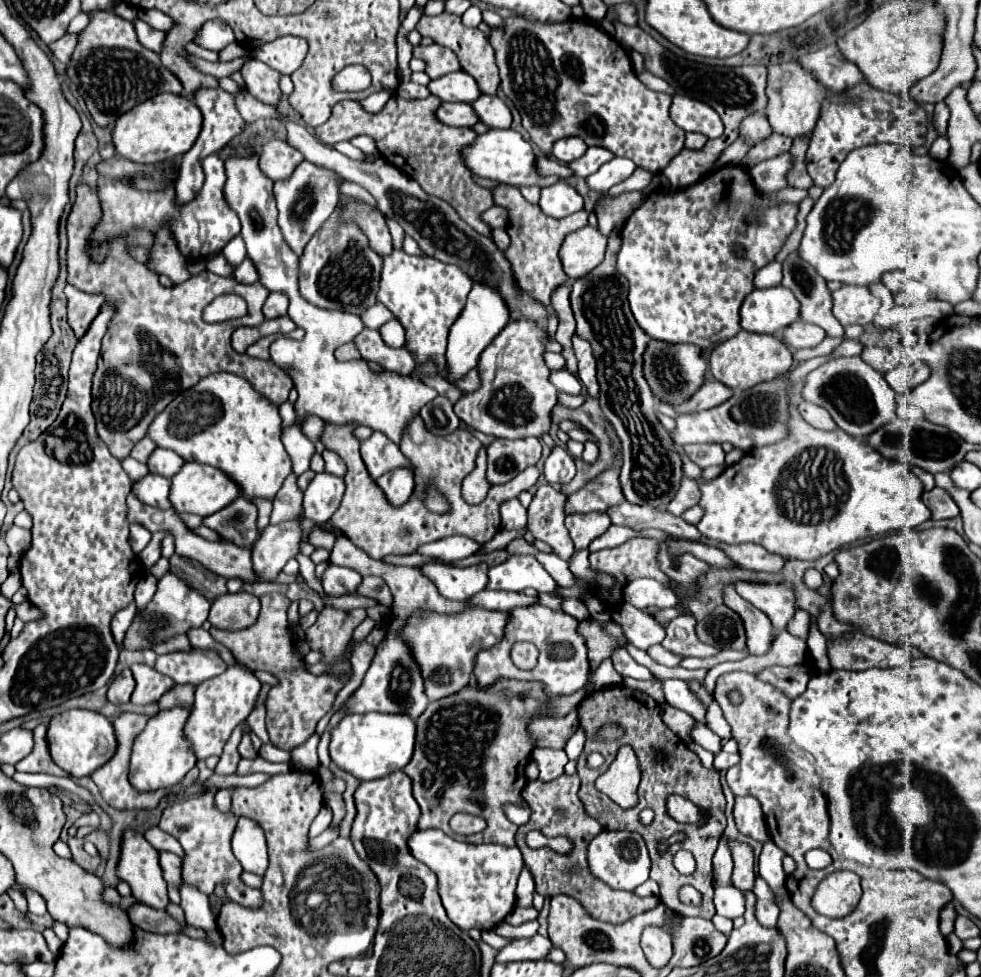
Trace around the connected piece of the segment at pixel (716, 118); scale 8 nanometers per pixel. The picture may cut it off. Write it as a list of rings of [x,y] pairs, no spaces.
[[[673,94],[671,118],[685,132],[701,132],[707,138],[719,138],[725,130],[721,116],[705,102],[697,102],[685,94]]]

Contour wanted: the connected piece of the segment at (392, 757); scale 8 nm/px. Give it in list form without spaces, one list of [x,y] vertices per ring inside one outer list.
[[[351,714],[345,716],[333,730],[329,754],[337,768],[355,776],[357,780],[383,778],[395,770],[403,770],[413,754],[413,728],[415,720],[401,714]]]

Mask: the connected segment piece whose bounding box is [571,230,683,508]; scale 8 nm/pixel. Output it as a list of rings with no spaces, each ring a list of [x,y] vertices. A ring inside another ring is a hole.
[[[613,230],[609,236],[609,246],[607,246],[607,256],[601,262],[599,268],[595,268],[593,274],[587,274],[585,278],[575,280],[573,290],[571,290],[571,308],[577,320],[577,330],[575,334],[579,338],[585,338],[591,348],[593,348],[593,356],[597,358],[597,380],[601,386],[599,392],[599,400],[601,400],[601,410],[605,414],[605,418],[613,424],[621,446],[623,446],[623,466],[621,466],[621,488],[625,494],[627,502],[635,502],[635,504],[645,504],[645,506],[653,506],[653,508],[663,508],[667,506],[683,480],[683,462],[681,456],[675,448],[675,442],[671,438],[671,434],[663,428],[663,424],[657,418],[657,410],[655,410],[655,398],[649,390],[649,384],[643,378],[643,370],[641,370],[641,354],[649,342],[647,334],[637,326],[631,310],[629,310],[629,302],[627,302],[627,280],[623,276],[617,274],[615,270],[615,258],[617,258],[617,250],[621,246],[621,236],[619,230]]]

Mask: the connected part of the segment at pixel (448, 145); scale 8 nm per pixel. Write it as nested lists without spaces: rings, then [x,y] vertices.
[[[393,96],[381,112],[367,114],[359,108],[359,102],[343,100],[335,104],[331,118],[325,124],[317,126],[315,132],[323,144],[351,140],[359,134],[371,136],[375,140],[379,154],[385,160],[389,160],[389,164],[397,166],[399,170],[403,170],[403,174],[417,180],[427,194],[449,202],[457,210],[457,214],[477,232],[491,236],[493,230],[489,224],[481,220],[481,214],[495,204],[493,192],[479,186],[471,178],[469,170],[463,166],[459,156],[459,150],[467,146],[469,140],[475,140],[477,134],[471,128],[451,128],[441,124],[435,118],[435,110],[439,104],[441,100],[435,96],[429,96],[425,100],[403,100],[399,96]]]

